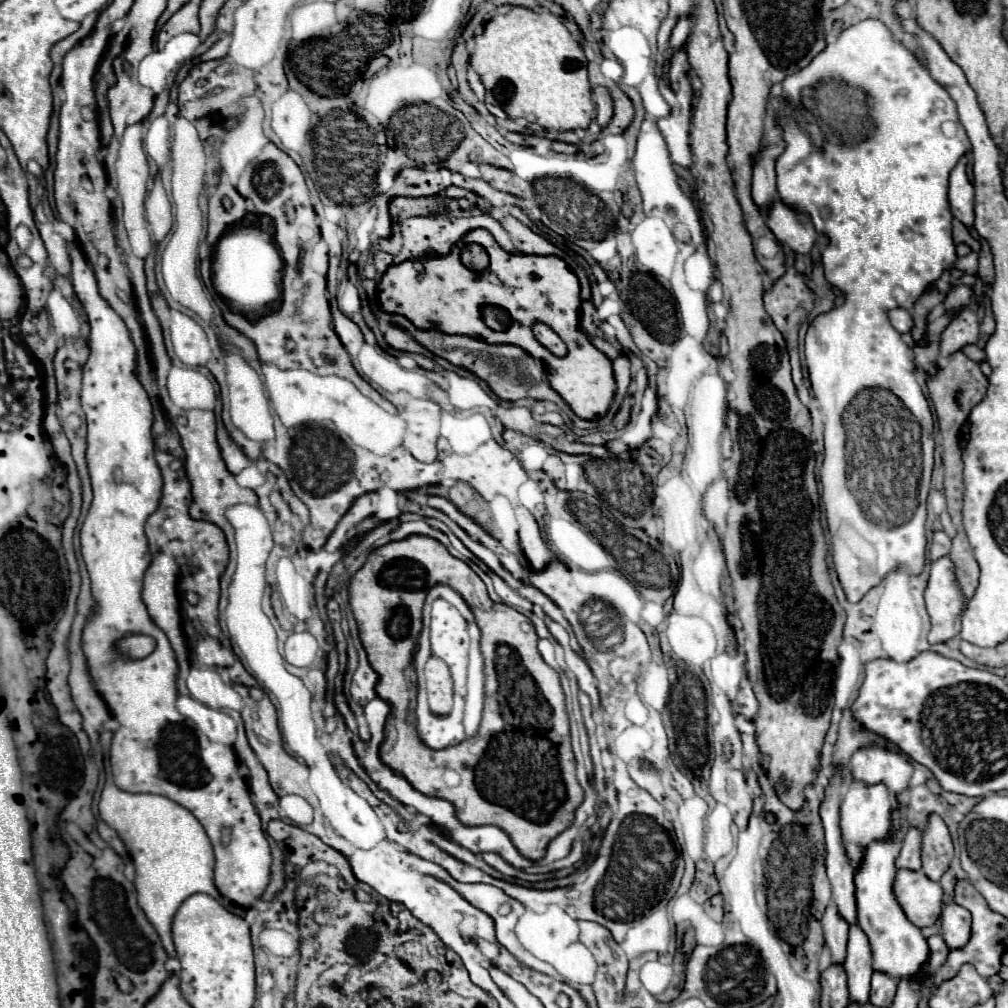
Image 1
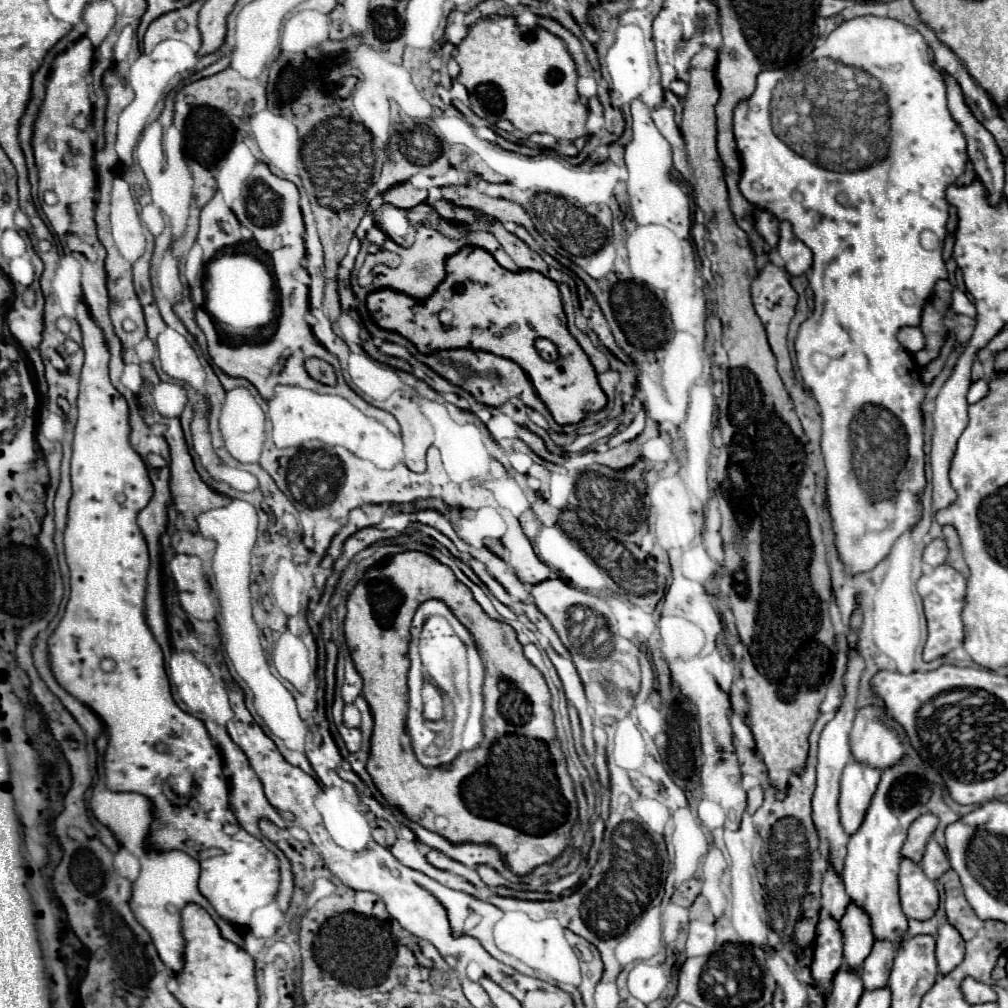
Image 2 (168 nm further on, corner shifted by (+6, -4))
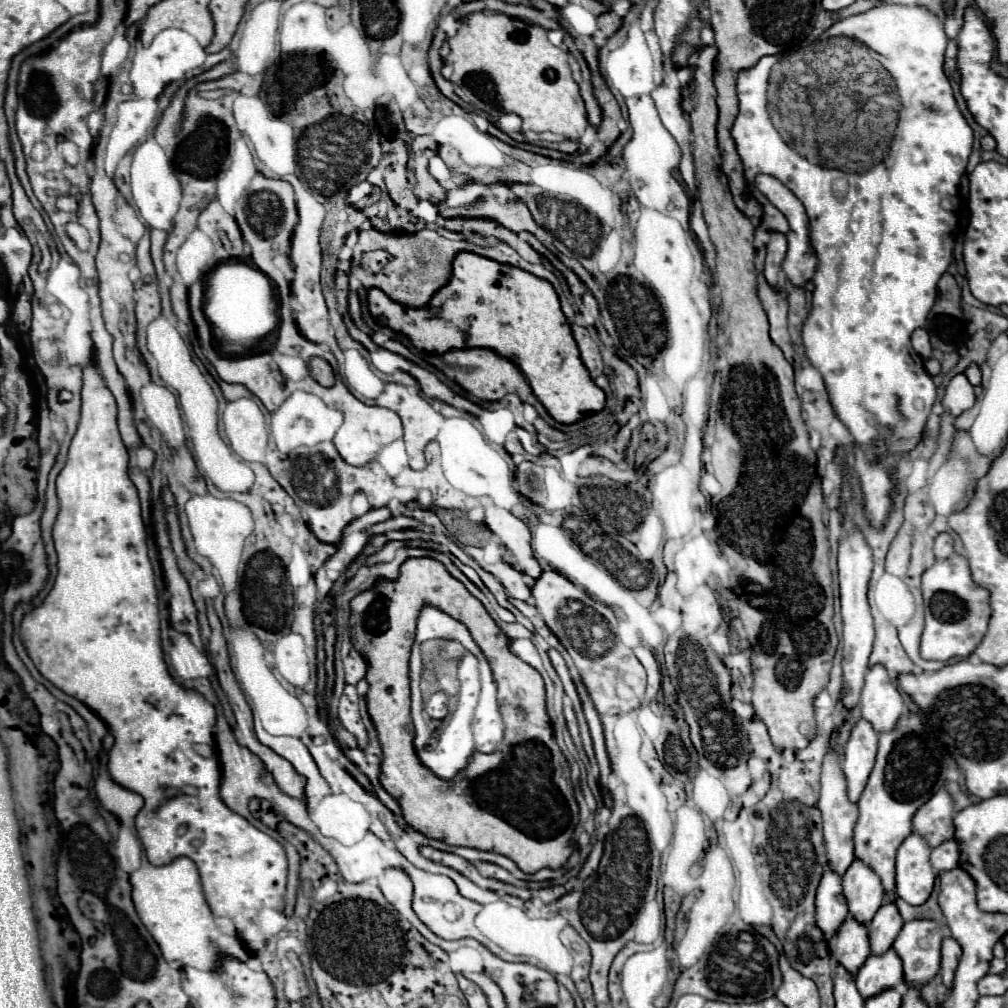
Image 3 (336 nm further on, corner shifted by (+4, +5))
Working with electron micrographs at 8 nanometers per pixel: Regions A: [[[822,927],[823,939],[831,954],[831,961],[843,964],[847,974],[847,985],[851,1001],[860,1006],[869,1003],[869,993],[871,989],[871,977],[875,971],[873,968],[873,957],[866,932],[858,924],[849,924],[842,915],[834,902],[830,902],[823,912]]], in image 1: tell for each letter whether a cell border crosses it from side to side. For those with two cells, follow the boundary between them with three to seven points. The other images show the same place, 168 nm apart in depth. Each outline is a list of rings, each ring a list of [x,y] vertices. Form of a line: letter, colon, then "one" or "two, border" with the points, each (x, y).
A: two, border (850, 924), (846, 939), (845, 956), (842, 960), (843, 963)

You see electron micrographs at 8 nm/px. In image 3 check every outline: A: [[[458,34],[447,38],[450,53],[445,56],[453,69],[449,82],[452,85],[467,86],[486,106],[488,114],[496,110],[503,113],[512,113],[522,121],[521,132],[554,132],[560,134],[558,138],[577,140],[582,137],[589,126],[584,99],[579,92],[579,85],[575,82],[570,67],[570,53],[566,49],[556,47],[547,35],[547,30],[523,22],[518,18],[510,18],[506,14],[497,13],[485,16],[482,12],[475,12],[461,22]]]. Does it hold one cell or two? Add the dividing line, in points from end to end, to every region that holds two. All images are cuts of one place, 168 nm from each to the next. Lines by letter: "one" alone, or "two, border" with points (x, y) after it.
A: one

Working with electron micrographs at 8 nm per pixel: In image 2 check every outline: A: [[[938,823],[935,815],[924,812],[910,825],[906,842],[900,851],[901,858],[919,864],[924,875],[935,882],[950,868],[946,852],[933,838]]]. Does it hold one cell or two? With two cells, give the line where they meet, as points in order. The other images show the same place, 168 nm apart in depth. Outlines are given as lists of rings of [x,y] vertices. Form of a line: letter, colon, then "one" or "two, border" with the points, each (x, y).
A: two, border (932, 838), (926, 843), (919, 864)

